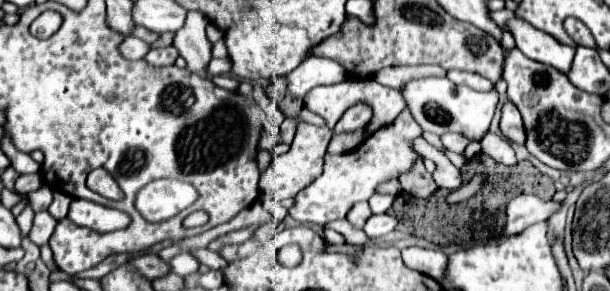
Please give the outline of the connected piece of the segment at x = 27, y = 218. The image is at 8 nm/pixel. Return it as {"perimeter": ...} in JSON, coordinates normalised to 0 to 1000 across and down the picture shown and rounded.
{"perimeter":[[[44,704],[41,718],[38,718],[38,732],[28,746],[28,773],[31,773],[31,787],[34,787],[34,814],[44,814],[44,801],[48,801],[48,787],[51,787],[51,773],[54,773],[54,718]]]}

